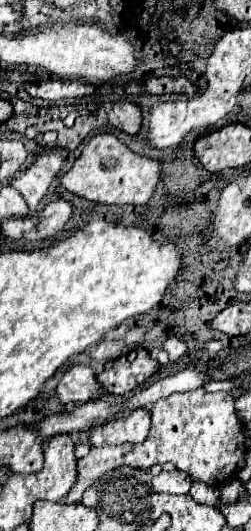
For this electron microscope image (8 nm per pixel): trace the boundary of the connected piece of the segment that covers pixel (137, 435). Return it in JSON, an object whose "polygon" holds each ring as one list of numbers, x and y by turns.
{"polygon":[[138,408,126,418,106,422,90,432,90,444,92,446,116,446,124,442,144,442,152,426,150,416,152,414,146,408]]}

